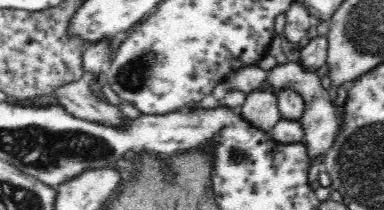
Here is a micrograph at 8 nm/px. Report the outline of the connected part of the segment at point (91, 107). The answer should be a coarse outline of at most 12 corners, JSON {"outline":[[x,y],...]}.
{"outline":[[90,72],[50,92],[81,120],[122,125],[118,106],[93,95]]}

